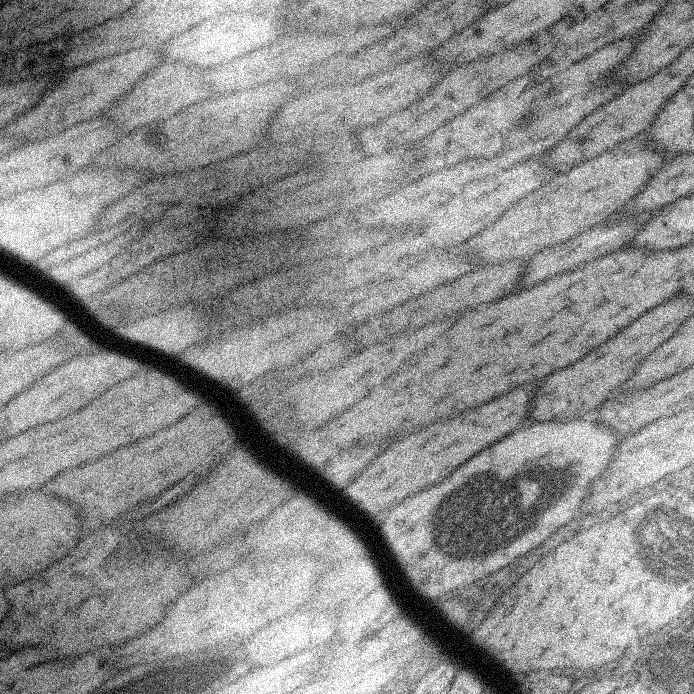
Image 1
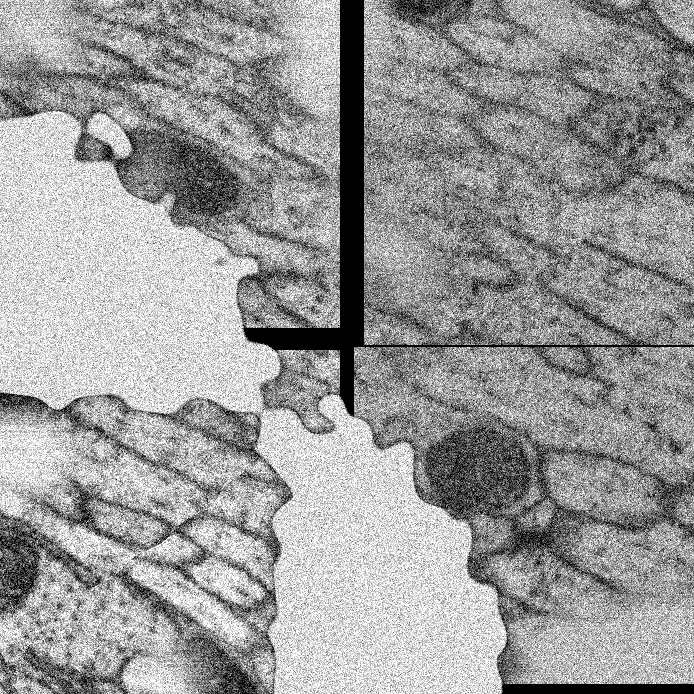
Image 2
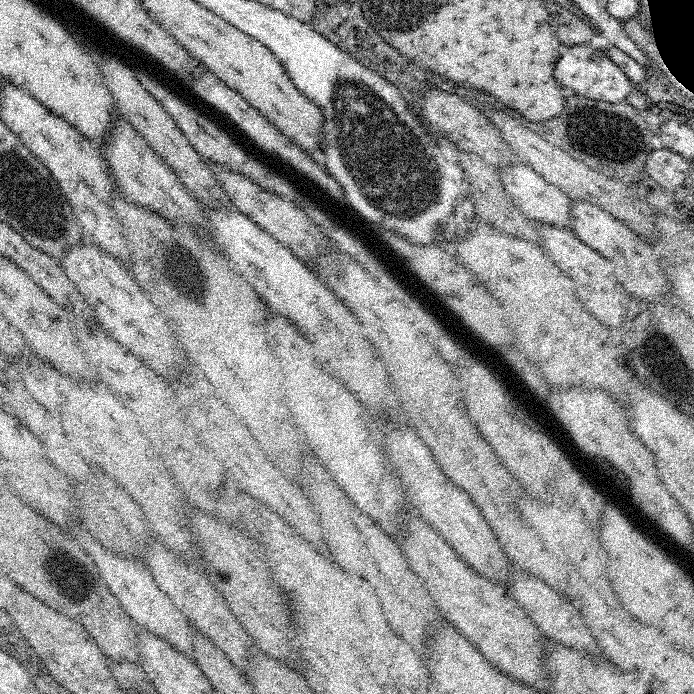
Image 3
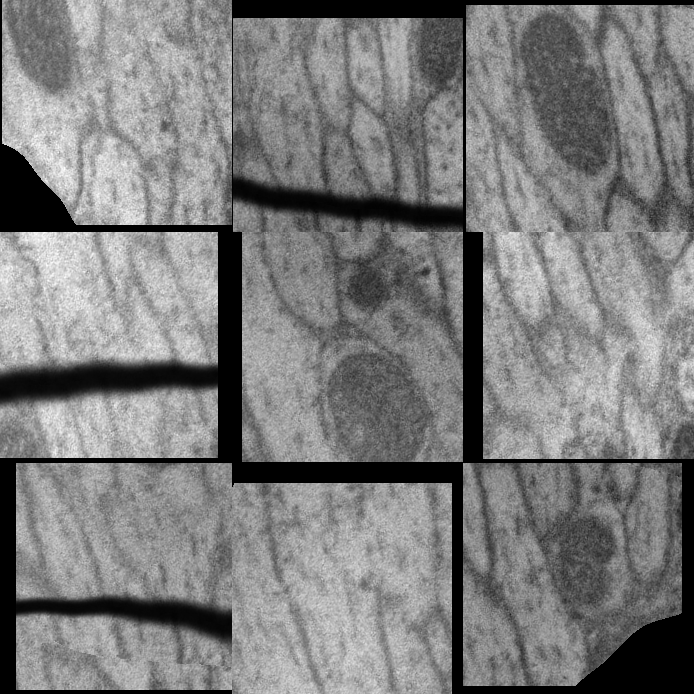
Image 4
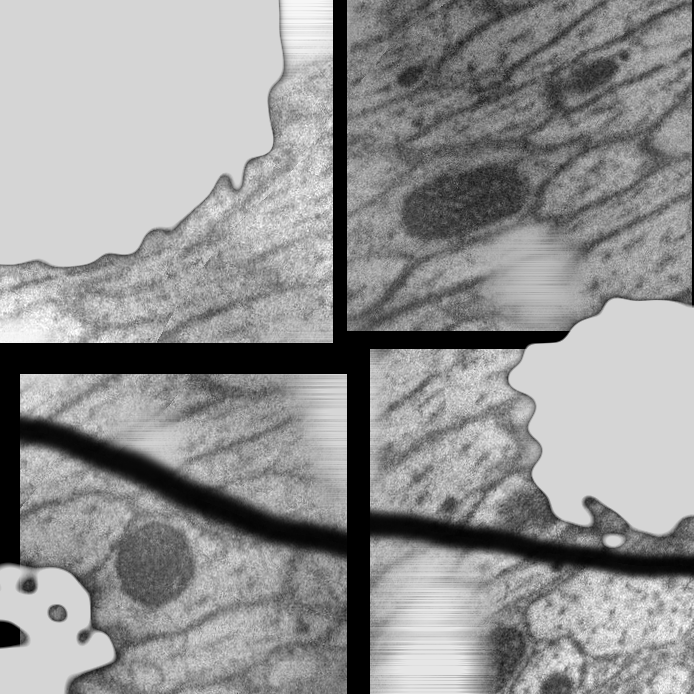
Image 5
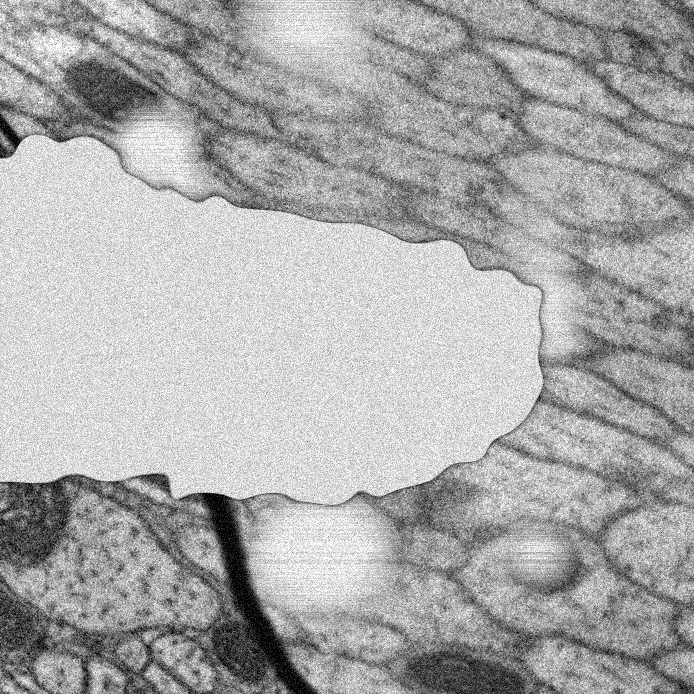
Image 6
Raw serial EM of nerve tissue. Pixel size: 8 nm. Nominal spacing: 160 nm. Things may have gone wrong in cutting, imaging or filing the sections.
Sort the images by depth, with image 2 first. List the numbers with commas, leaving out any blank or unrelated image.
2, 4, 5, 3, 6, 1

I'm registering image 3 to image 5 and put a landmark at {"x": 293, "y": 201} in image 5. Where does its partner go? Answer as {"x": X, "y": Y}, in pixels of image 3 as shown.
{"x": 196, "y": 417}

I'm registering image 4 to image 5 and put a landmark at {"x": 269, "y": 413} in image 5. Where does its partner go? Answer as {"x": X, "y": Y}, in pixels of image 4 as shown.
{"x": 63, "y": 536}

